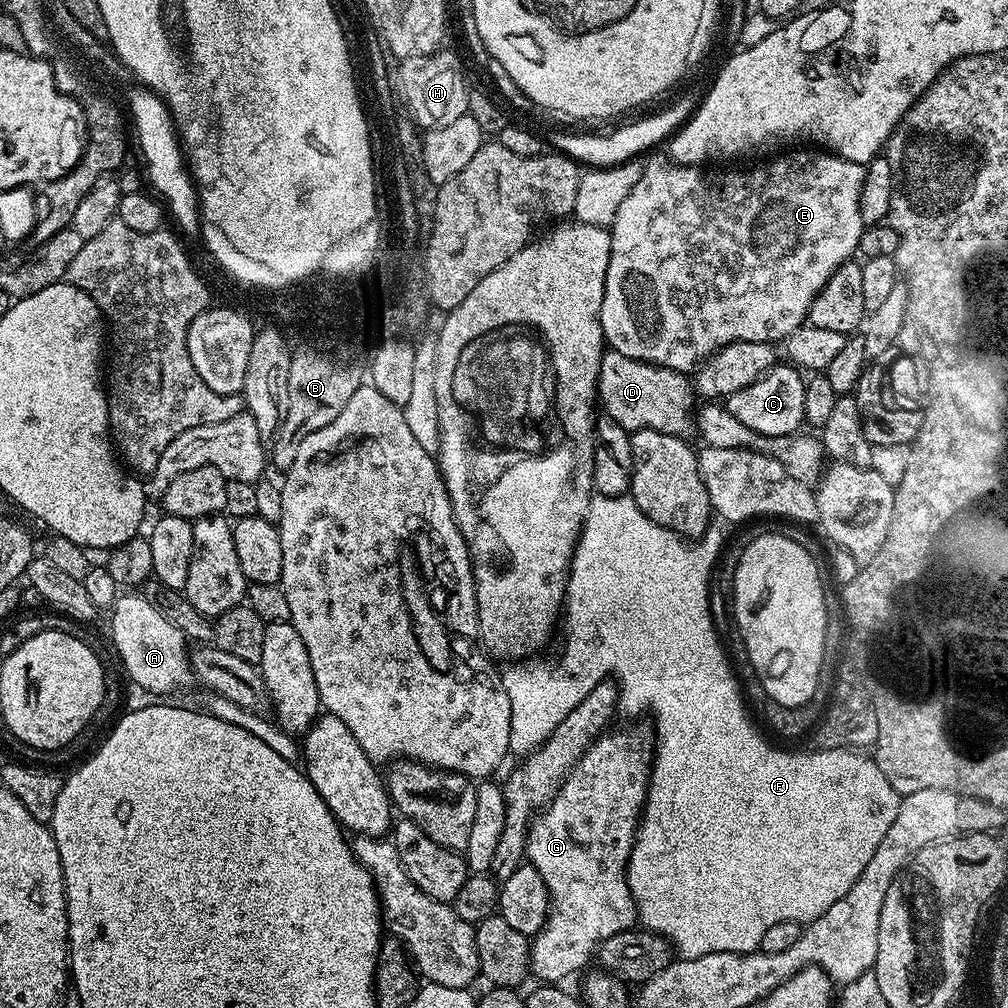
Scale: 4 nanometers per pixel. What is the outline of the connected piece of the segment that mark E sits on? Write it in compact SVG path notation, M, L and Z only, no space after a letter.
M827 150L808 151L812 152L788 152L785 156L776 156L753 168L732 166L729 167L732 168L729 172L711 172L711 167L708 166L678 164L668 158L652 160L648 165L645 163L634 190L630 190L630 194L622 198L618 214L614 214L614 222L610 226L610 262L604 279L604 297L600 311L600 325L607 347L628 358L688 374L727 344L739 340L780 342L795 328L801 327L807 321L810 306L822 286L826 286L833 274L857 255L866 227L862 222L860 209L865 165L850 162Z

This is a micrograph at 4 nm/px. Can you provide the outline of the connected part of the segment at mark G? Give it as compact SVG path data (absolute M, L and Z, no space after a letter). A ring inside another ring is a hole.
M613 730L605 731L592 741L591 746L584 751L580 760L569 770L568 777L564 780L564 785L560 787L556 797L554 797L539 815L533 819L532 823L528 825L528 841L524 847L526 860L527 863L534 866L534 870L538 870L538 874L542 878L542 882L548 891L548 918L545 920L543 928L536 933L529 945L529 967L534 976L537 975L542 979L539 981L548 984L560 982L560 979L584 967L588 960L591 961L592 955L595 953L599 944L606 938L610 938L610 934L627 932L638 920L636 914L636 899L630 894L626 869L628 859L632 853L632 843L636 840L636 827L640 825L640 814L644 810L644 800L648 797L648 777L654 755L654 744L649 737L647 740L640 732L612 731Z

